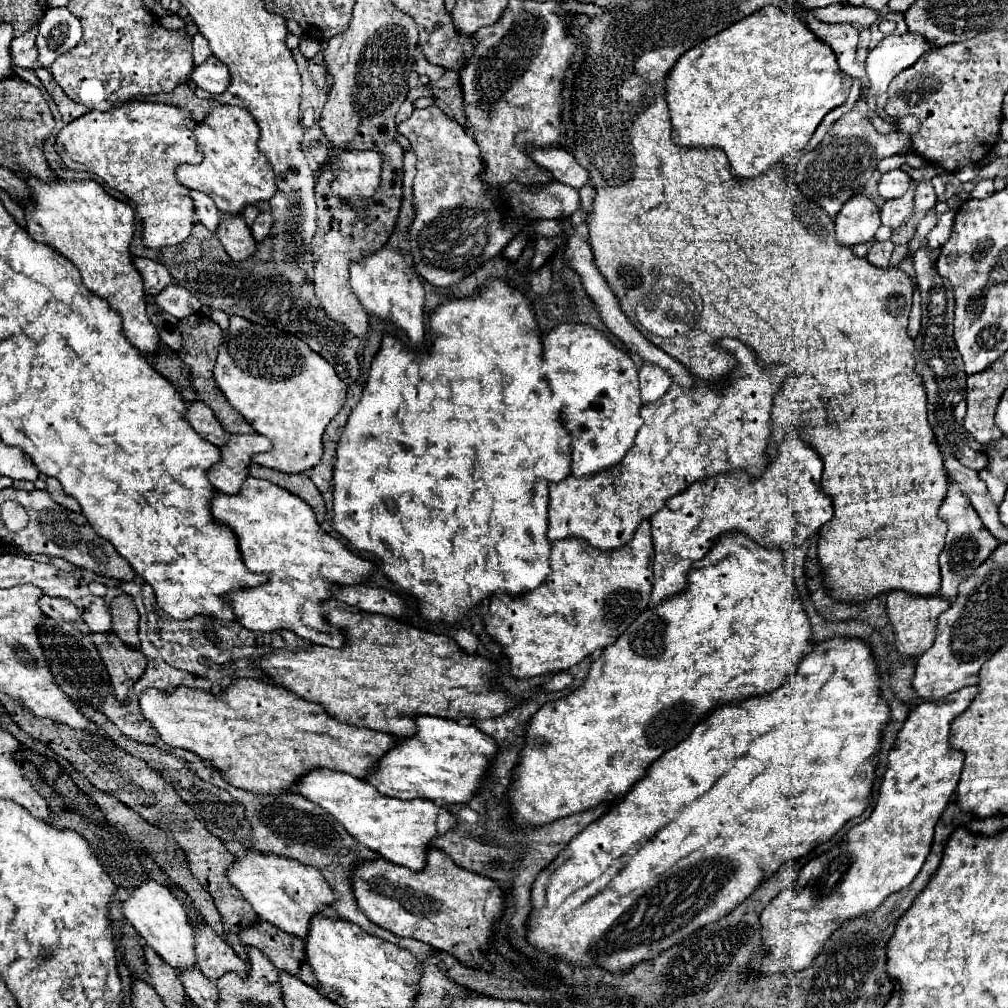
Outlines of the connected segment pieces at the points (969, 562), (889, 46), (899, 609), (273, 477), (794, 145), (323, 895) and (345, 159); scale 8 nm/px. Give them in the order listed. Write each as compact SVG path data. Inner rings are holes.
M954 483L948 485L946 497L940 505L940 517L948 523L946 545L944 551L940 553L940 569L942 569L940 595L954 601L958 595L958 585L972 575L974 567L982 565L988 559L988 555L998 547L998 541L992 537L990 531L986 531L984 523L978 519L978 513L974 511L974 507L970 507L970 499L966 499L966 493L958 491Z
M910 31L902 35L886 35L866 59L870 87L864 89L864 97L868 99L870 95L878 97L884 93L890 81L904 69L912 67L912 63L916 63L928 49L932 49L930 43L926 43L920 35L910 35Z
M904 591L888 593L886 611L890 615L890 621L894 623L896 647L898 647L902 657L916 657L916 655L922 655L928 647L932 647L932 641L934 641L934 635L936 635L938 617L948 607L950 607L950 603L946 603L946 599L942 599L938 593L930 595L930 597L910 595L910 593L904 593Z
M256 463L250 465L250 475L252 477L258 477L258 479L266 479L278 487L284 487L288 489L290 493L302 497L308 505L314 507L314 513L318 517L318 523L324 523L326 521L326 507L324 507L324 499L320 495L320 491L316 489L316 485L310 481L308 475L304 473L298 473L298 475L288 475L288 473L280 473L280 471L274 471L274 469L266 469L266 467L260 467Z
M766 5L686 51L668 73L666 103L674 125L674 143L680 147L720 147L730 159L732 173L756 177L782 157L808 145L822 117L848 99L850 75L840 71L834 51L808 25L776 5Z
M244 853L244 857L238 857L238 861L232 863L228 879L238 891L242 891L262 921L268 921L284 933L296 935L300 939L308 935L314 915L324 913L338 897L318 869L270 853Z
M344 151L334 163L334 173L338 175L332 181L334 193L356 205L360 217L366 217L362 203L380 185L380 165L382 157L376 151Z

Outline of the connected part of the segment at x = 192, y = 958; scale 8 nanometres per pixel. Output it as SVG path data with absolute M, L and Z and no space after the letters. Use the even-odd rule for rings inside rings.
M156 881L140 883L140 887L132 889L132 895L122 909L126 919L138 931L138 935L146 941L146 945L152 947L170 967L174 967L176 971L184 971L196 965L194 925L190 923L184 905L164 885Z

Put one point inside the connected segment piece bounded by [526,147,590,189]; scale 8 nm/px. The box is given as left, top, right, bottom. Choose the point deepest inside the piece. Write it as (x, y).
(560, 164)

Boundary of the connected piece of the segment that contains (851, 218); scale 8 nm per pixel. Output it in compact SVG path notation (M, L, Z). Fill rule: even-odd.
M858 193L842 205L842 211L834 217L834 223L838 243L852 247L874 241L874 233L880 227L880 211L866 193Z

